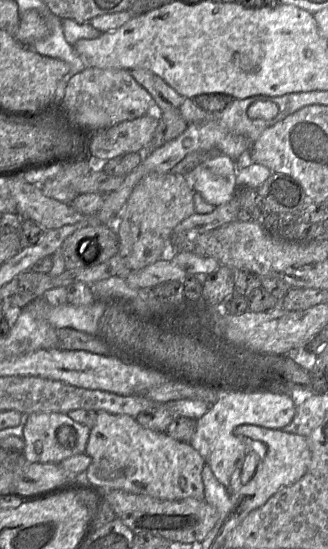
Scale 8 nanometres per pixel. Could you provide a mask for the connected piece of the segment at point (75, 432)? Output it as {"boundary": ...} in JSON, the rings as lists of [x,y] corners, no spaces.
{"boundary":[[[33,413],[24,418],[23,455],[28,462],[58,464],[66,458],[85,453],[91,430],[88,426],[62,413]]]}

